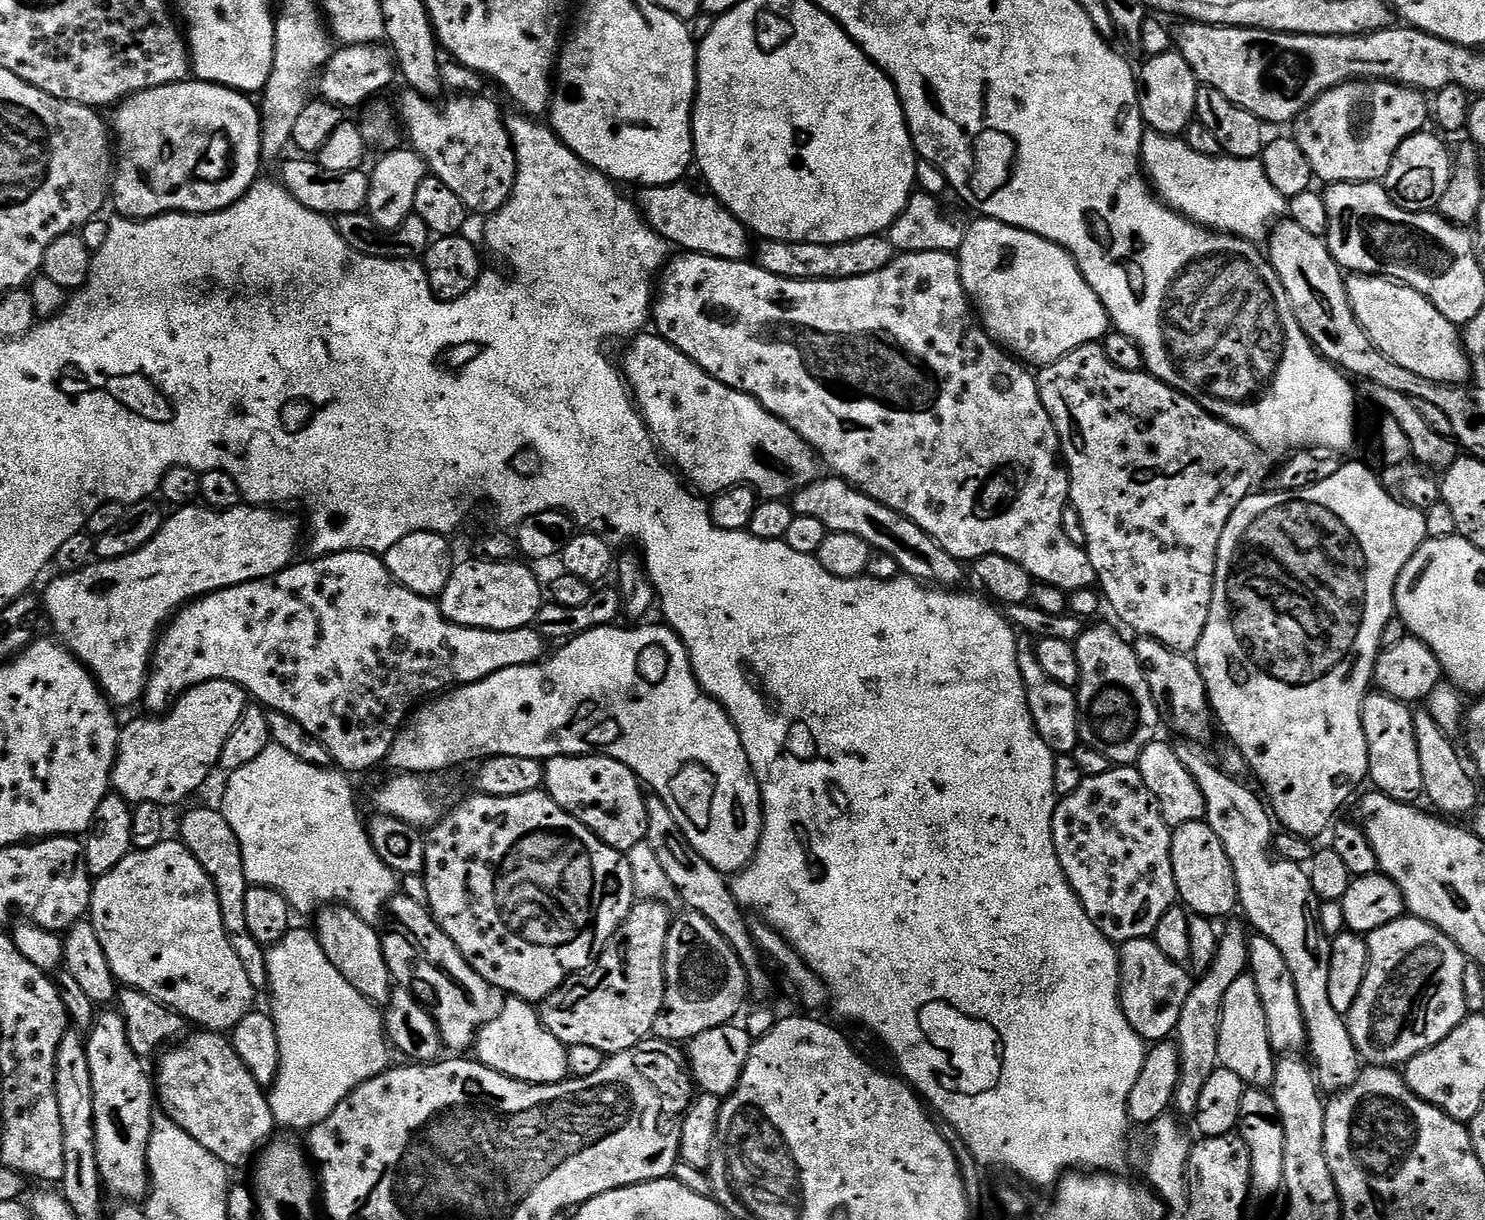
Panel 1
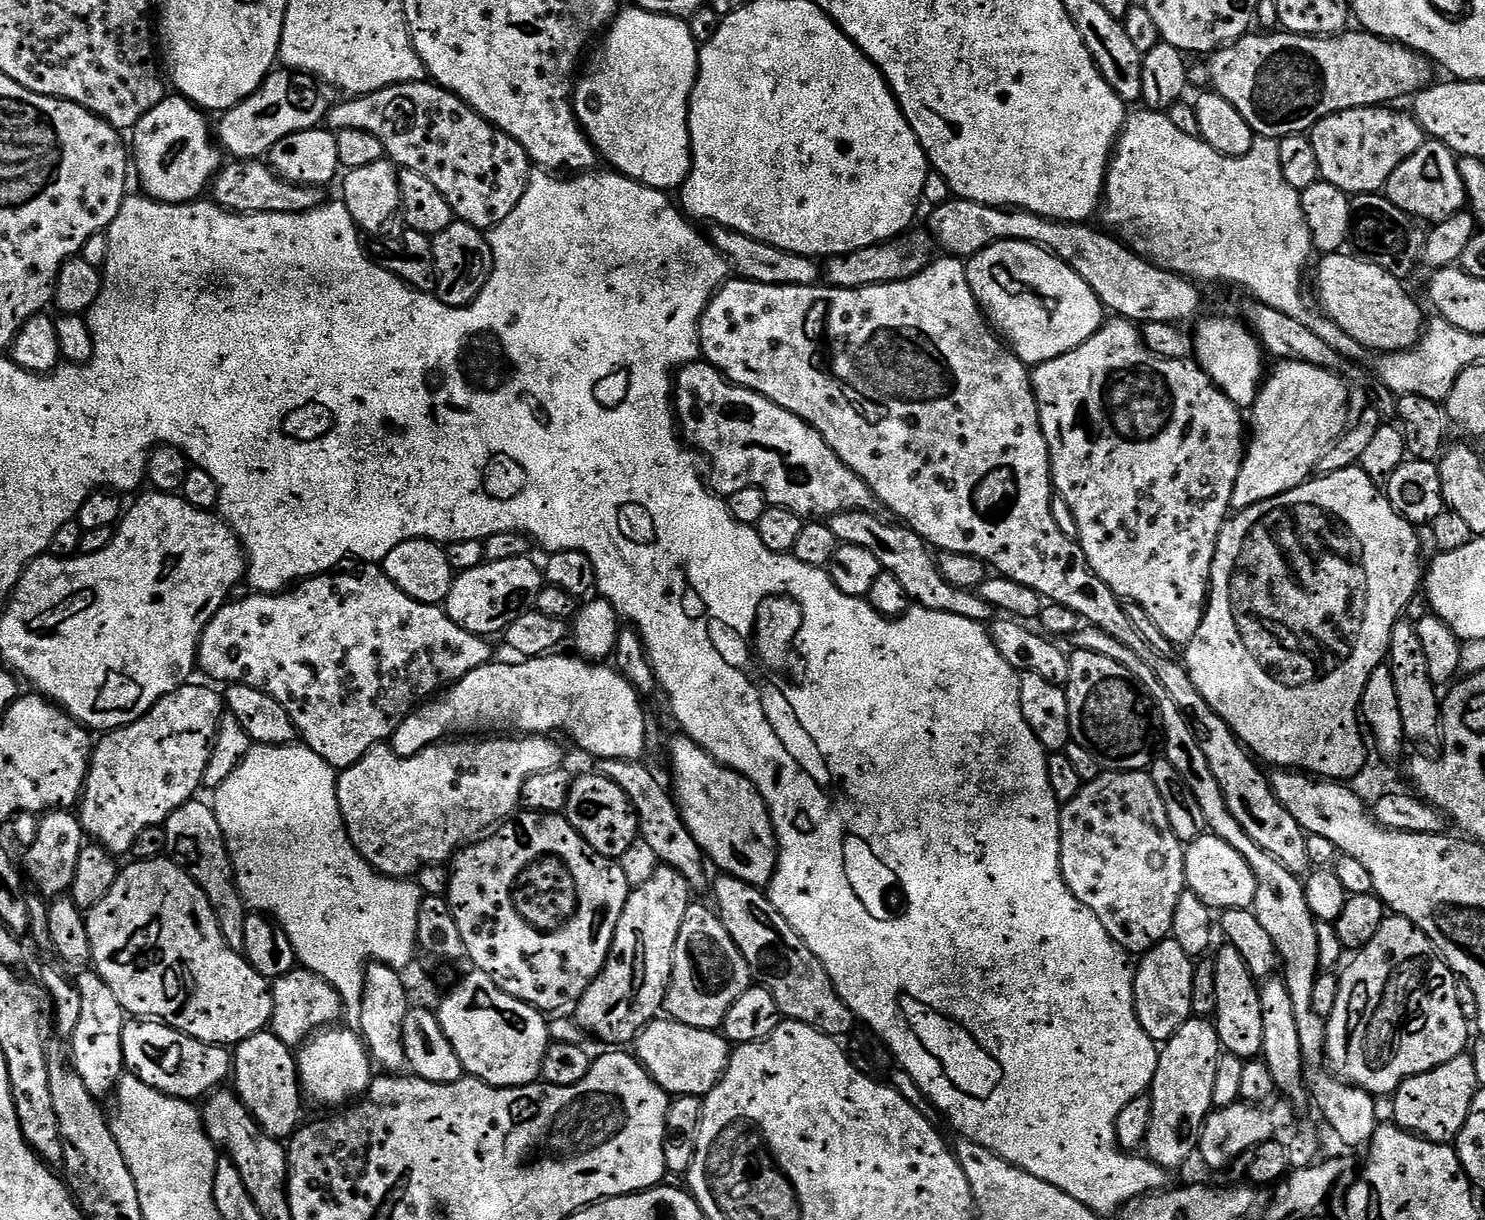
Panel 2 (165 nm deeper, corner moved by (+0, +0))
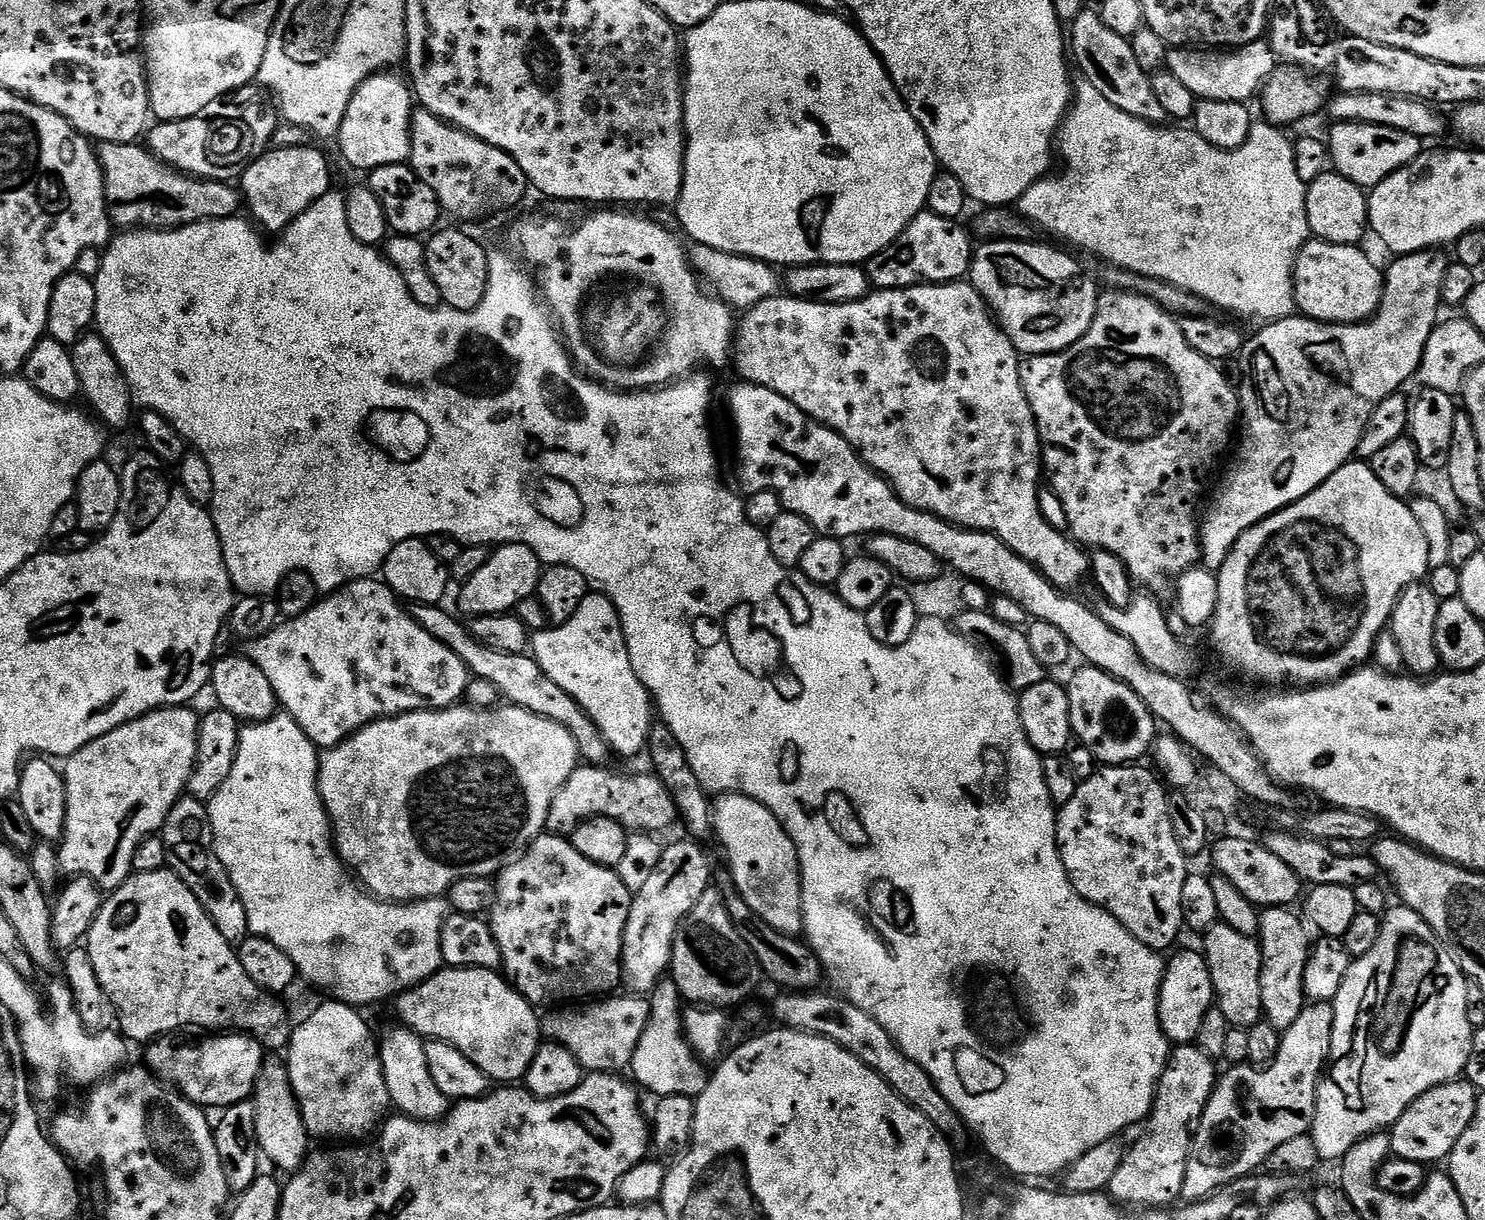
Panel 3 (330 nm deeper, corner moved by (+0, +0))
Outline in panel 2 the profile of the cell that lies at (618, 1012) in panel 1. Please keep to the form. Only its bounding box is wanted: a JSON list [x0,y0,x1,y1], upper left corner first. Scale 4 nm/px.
[574,866,694,1046]

